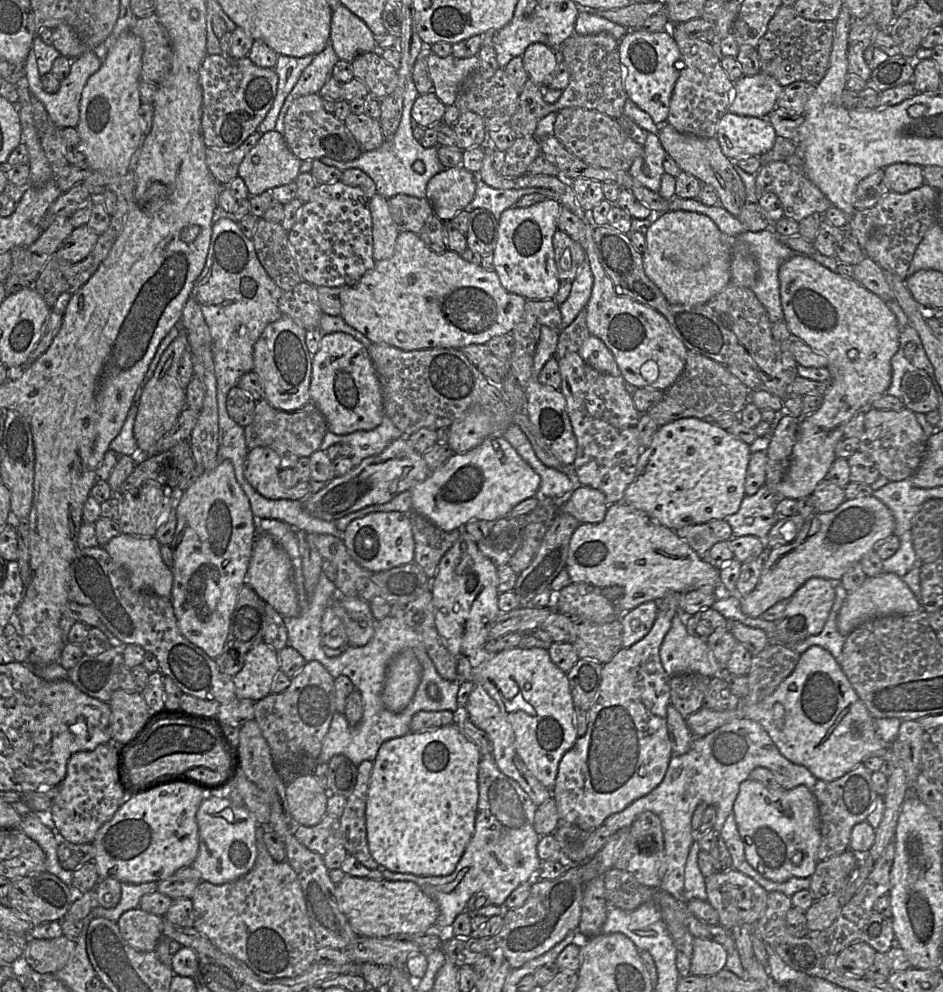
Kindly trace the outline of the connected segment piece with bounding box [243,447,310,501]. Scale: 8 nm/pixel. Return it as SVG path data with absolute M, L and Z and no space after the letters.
M256 447L249 450L243 465L244 477L251 487L262 497L270 500L288 499L302 501L310 494L310 484L299 482L295 487L286 489L280 479L280 457L269 447Z

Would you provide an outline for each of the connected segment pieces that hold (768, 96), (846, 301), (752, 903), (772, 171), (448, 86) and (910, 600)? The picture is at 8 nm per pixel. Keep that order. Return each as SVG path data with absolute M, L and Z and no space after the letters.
M764 72L754 76L743 75L734 82L732 102L727 111L767 119L776 108L783 88L776 79Z
M798 254L785 261L779 268L780 299L784 321L792 334L824 355L830 372L830 386L823 395L823 403L815 413L802 416L792 450L788 470L777 485L780 498L799 500L810 496L818 483L826 479L836 459L835 448L850 419L859 411L865 411L875 398L886 393L891 384L891 359L899 349L901 329L895 314L887 302L867 290L854 278L844 277L815 261L811 256Z
M735 869L714 872L705 878L705 887L707 901L719 914L719 925L728 931L741 924L754 925L766 911L768 891Z
M785 161L763 164L756 176L758 200L765 192L772 192L780 199L784 216L797 222L832 206L827 196L805 174L795 172Z
M430 53L426 61L433 82L433 91L446 106L455 103L462 83L473 72L480 69L480 60L477 55L456 58L452 55L440 57Z
M882 572L875 577L867 577L858 589L847 594L837 616L837 628L840 634L847 637L856 627L869 619L914 614L921 610L921 604L901 577L894 573Z

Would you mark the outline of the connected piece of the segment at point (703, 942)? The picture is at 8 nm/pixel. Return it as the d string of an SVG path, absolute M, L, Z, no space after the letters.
M694 938L690 975L715 975L725 969L726 962L727 951L721 944L705 938Z

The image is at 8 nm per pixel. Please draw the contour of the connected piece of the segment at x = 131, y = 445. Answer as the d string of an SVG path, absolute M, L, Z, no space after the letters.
M145 375L135 393L133 404L129 409L124 425L116 438L110 443L109 447L111 451L114 451L119 456L131 456L137 463L139 462L139 450L133 431L134 423L138 413L138 404L142 390L152 376L153 375Z

